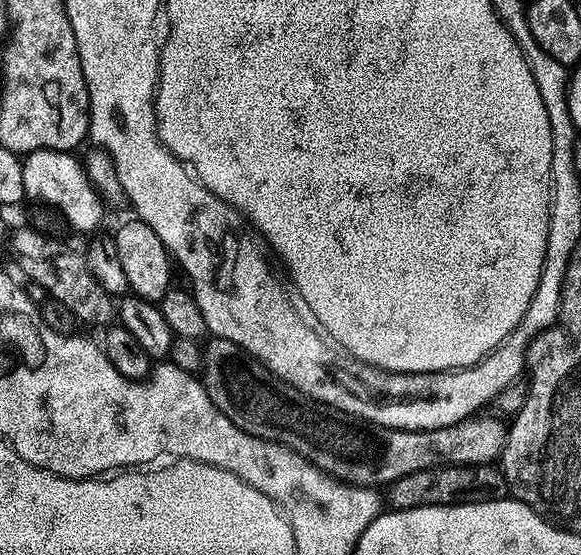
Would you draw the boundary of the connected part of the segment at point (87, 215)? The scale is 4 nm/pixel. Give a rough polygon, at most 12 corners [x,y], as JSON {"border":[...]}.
{"border":[[72,152],[23,159],[27,199],[61,209],[95,231],[105,200]]}

